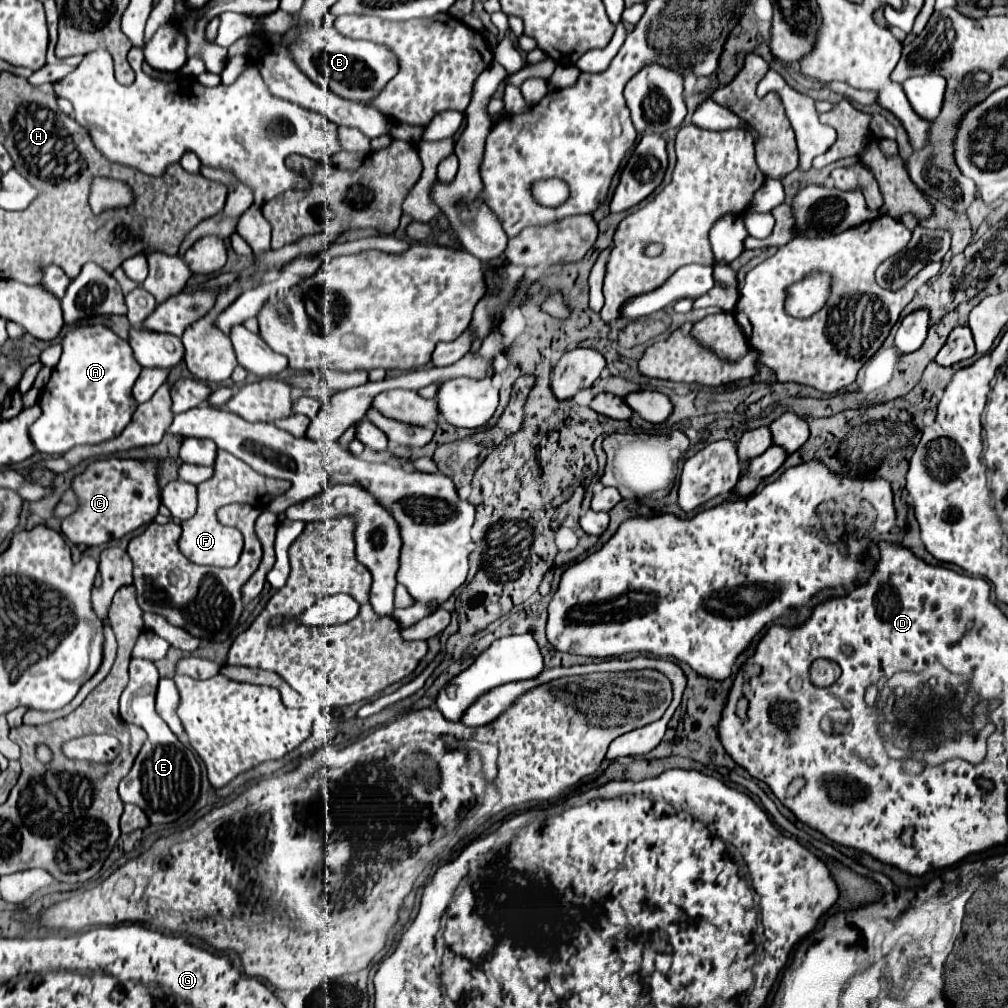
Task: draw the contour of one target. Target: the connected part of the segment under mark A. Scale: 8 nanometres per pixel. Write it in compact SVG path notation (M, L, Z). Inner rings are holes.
M76 325L64 335L62 345L62 357L38 399L42 415L30 427L36 449L48 455L62 455L76 445L96 445L114 439L130 423L138 407L132 387L142 365L132 357L130 345L112 329Z

